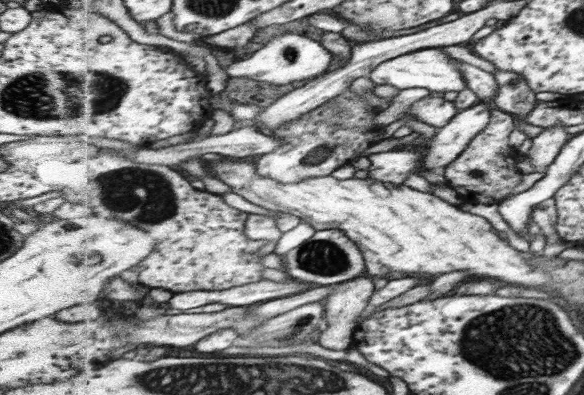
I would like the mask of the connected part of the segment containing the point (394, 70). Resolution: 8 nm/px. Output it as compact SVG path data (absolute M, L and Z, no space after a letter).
M424 48L407 53L380 64L370 75L369 79L377 85L391 85L397 90L407 88L425 88L432 92L456 92L468 88L468 83L458 67L458 62L448 57L443 48Z

